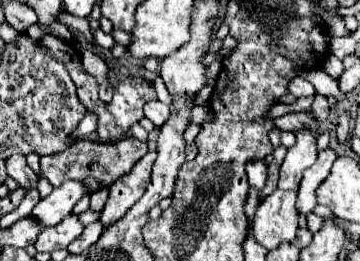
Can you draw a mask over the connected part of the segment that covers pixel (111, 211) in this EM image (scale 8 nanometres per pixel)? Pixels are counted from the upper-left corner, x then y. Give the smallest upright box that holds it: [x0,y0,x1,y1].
[99,151,157,229]

